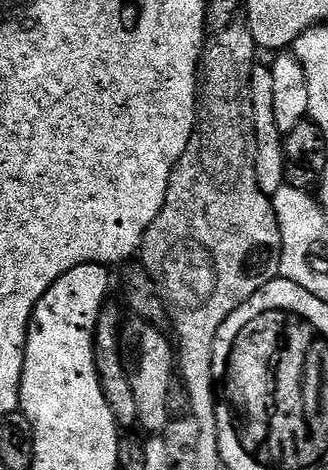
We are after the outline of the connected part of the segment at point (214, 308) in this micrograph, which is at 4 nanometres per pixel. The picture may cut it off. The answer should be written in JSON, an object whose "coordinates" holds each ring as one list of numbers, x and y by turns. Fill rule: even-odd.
{"coordinates":[[233,22,226,25,225,30,219,31,202,45,202,55,199,59,197,68,197,120,193,123,193,134,185,144,185,151,177,159,177,163,173,165,173,169,169,171,169,182,165,185,165,202,162,203,161,209,149,226,145,228,145,233,141,235,139,241,139,258,143,268,150,280,148,280,158,297,162,299,166,309,173,312,177,310,181,312,181,319,177,322,177,334,181,337,181,358,179,354,179,374,185,377,185,390,189,393,189,406,193,409,191,414,192,421,196,422,200,432,200,441,202,443,212,443,217,436,217,395,213,385,213,335,216,334,218,327,221,326,223,320,232,312,236,306,243,304,246,300,256,292,261,285,266,281,265,269,269,266,269,249,273,246,273,237,276,239,279,234,279,229,276,226,276,217,273,215,273,209,269,204,258,204,248,198,245,194,245,189,241,181,245,175,245,166,247,157,245,157,245,146,247,144,247,136,245,134,245,126,247,130,247,122,243,120,243,106,241,104,241,86,243,90,243,75,244,68,248,69,253,63,253,53,255,47,253,37,251,36,248,27]]}

